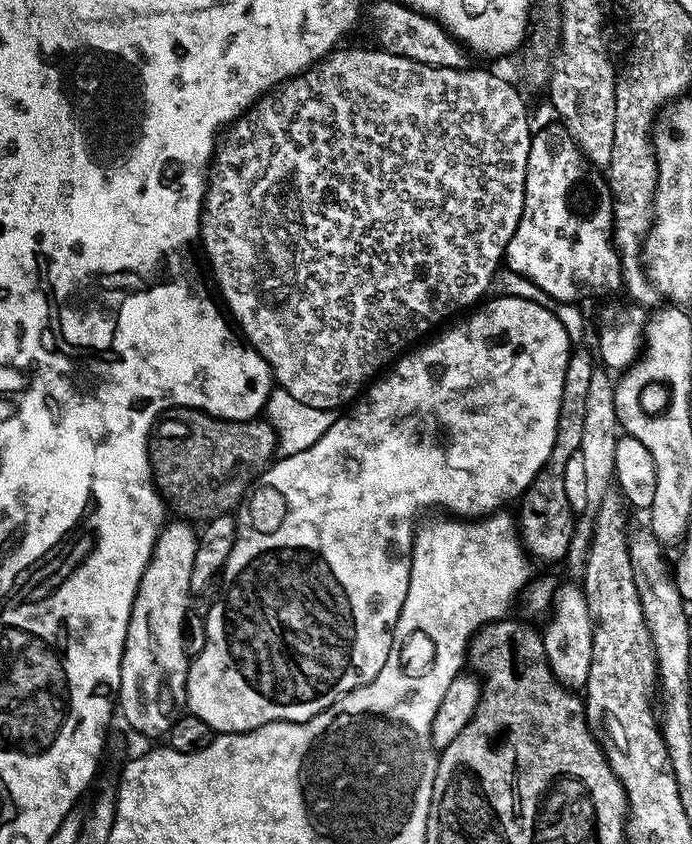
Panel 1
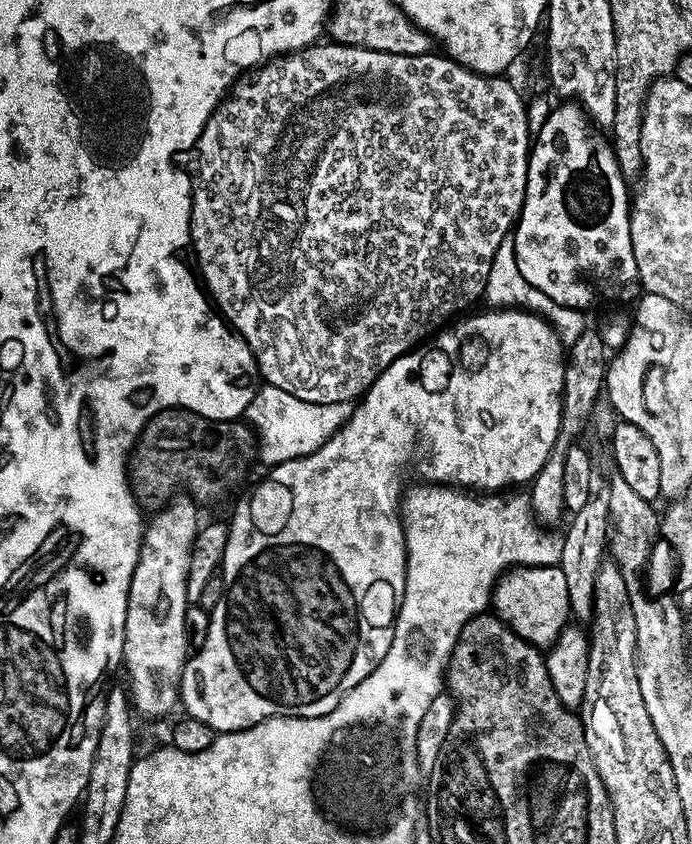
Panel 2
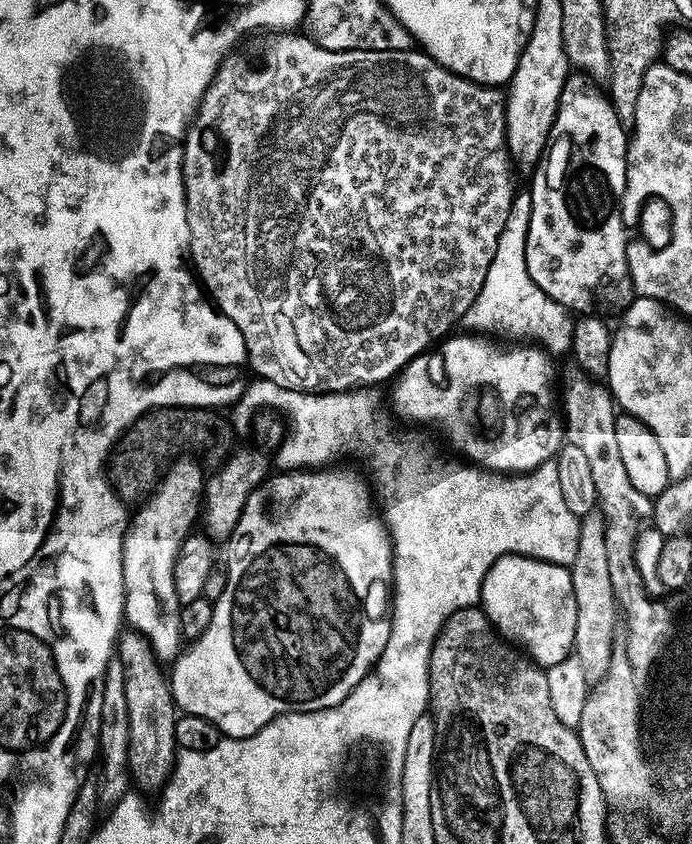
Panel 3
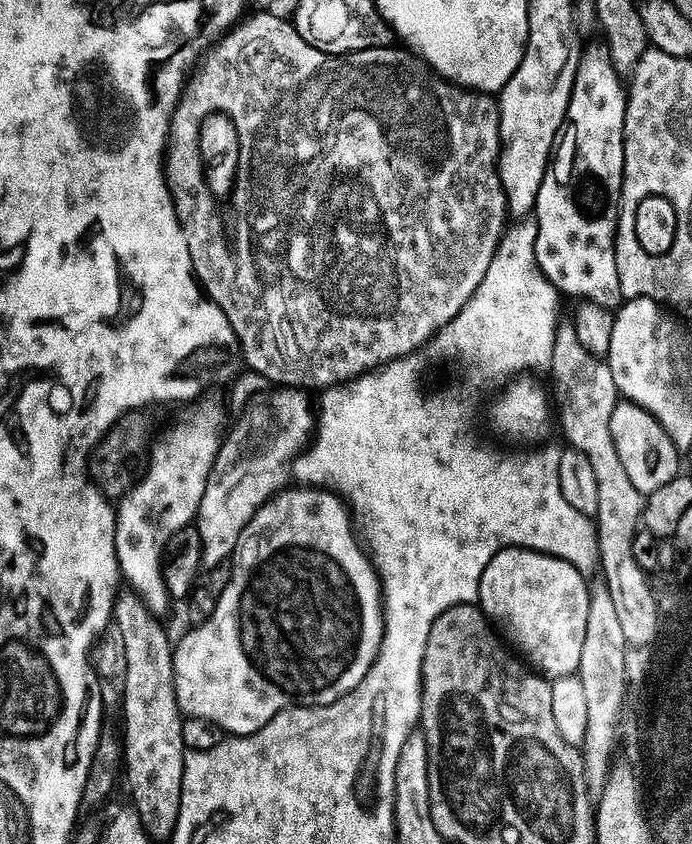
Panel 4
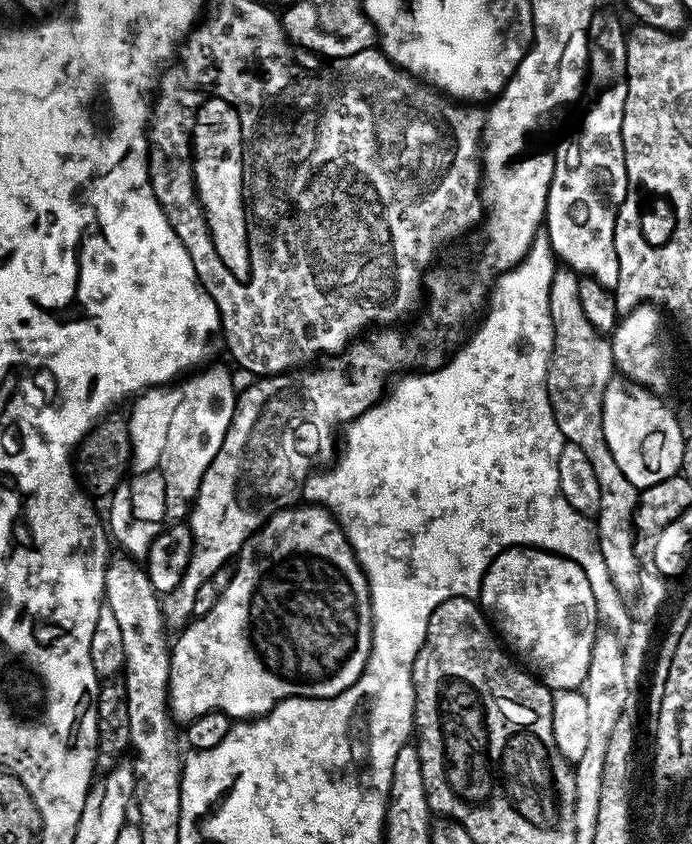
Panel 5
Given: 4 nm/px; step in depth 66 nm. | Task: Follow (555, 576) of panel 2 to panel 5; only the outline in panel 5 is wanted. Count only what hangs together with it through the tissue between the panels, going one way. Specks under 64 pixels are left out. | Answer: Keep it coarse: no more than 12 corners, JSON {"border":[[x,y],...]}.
{"border":[[538,546],[480,596],[503,647],[559,698],[589,677],[594,582]]}

